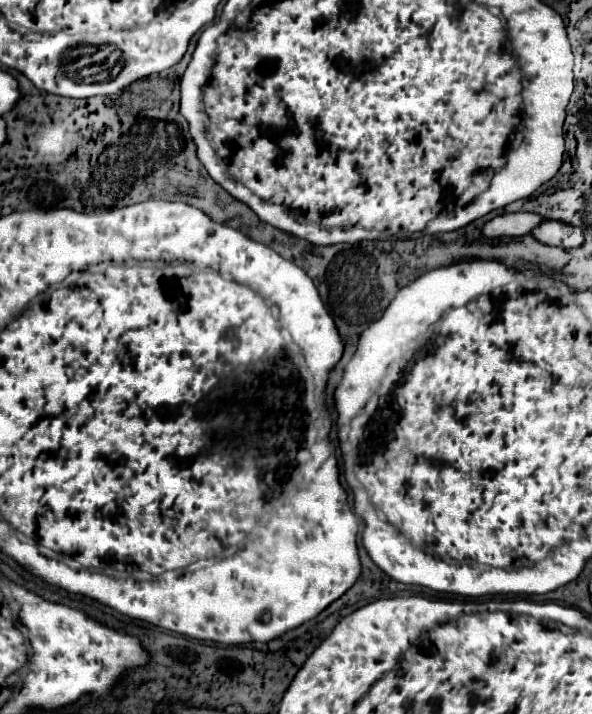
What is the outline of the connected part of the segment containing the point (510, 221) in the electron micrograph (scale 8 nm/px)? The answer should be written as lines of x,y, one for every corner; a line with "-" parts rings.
506,213
506,215
496,215
494,219
490,219
482,227
482,233
488,239
520,237
520,235
528,235
542,221
544,219
534,213

